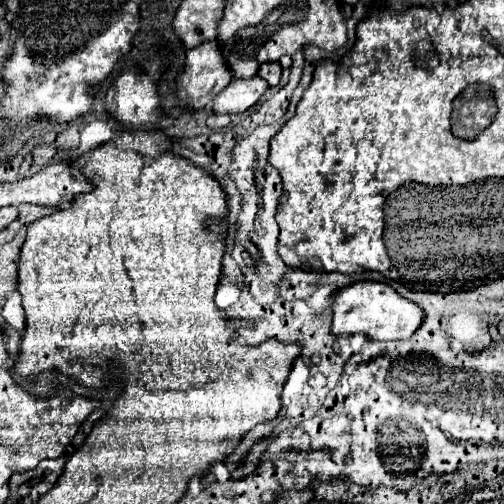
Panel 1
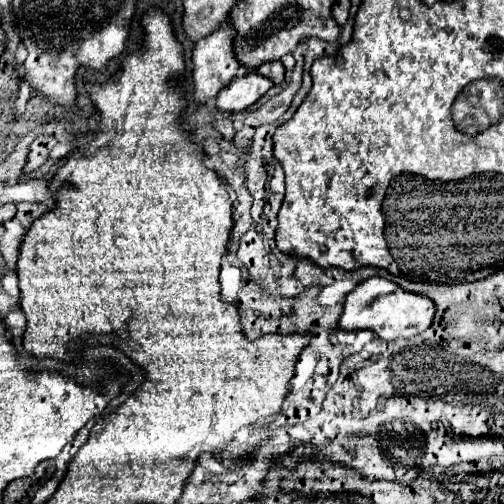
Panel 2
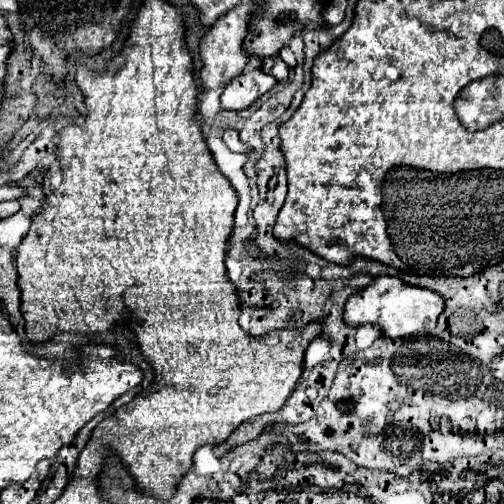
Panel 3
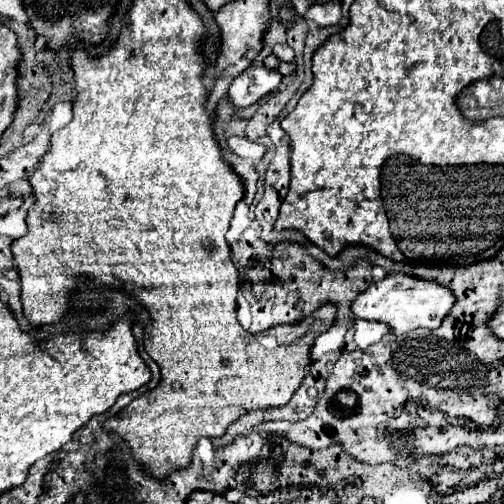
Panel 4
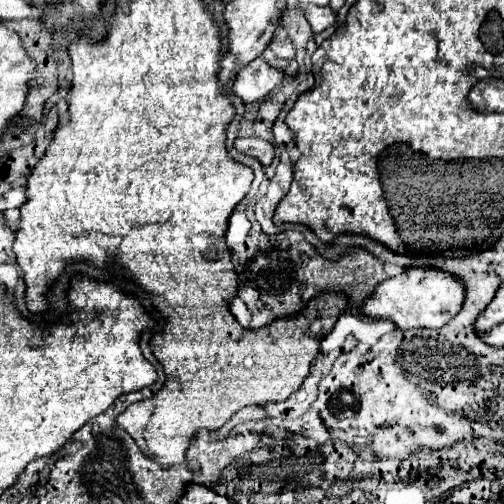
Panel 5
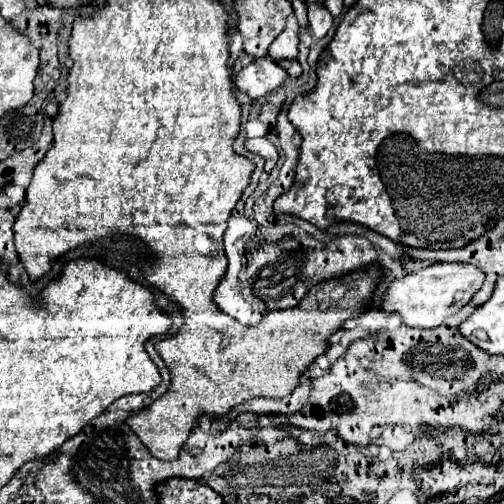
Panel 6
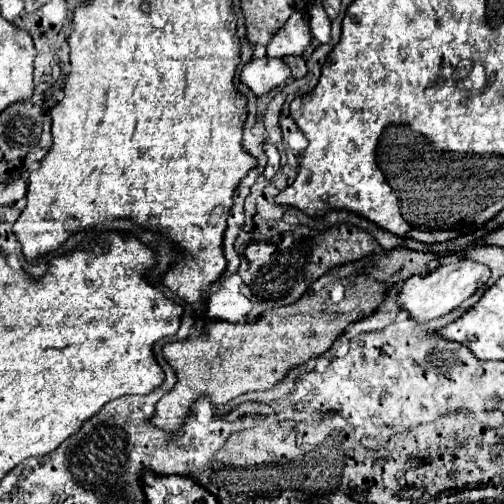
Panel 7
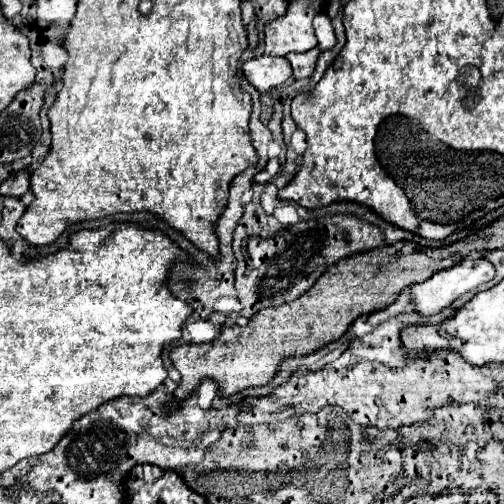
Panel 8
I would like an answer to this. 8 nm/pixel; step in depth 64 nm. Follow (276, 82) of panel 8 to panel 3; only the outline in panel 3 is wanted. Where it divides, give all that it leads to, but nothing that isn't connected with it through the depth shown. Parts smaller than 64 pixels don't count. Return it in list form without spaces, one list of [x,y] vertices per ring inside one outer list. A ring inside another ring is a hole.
[[[252,70],[252,72],[246,72],[246,74],[240,74],[236,76],[236,80],[232,80],[222,96],[220,96],[220,102],[222,102],[222,108],[224,110],[244,110],[248,108],[254,100],[258,100],[262,94],[266,94],[270,88],[276,86],[278,80],[272,80],[272,76],[264,74],[262,70]]]

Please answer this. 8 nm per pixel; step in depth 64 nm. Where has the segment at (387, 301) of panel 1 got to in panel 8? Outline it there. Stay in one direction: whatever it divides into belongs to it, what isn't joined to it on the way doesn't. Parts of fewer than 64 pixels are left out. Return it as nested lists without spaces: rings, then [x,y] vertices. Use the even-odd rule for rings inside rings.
[[[468,258],[462,260],[450,268],[444,268],[440,272],[436,272],[432,278],[428,278],[422,284],[412,284],[410,286],[410,296],[412,296],[412,304],[416,308],[416,312],[420,316],[434,316],[438,312],[442,312],[444,308],[448,308],[454,300],[458,300],[462,294],[470,292],[472,288],[486,284],[494,278],[494,268],[492,264],[488,264],[484,258]]]

